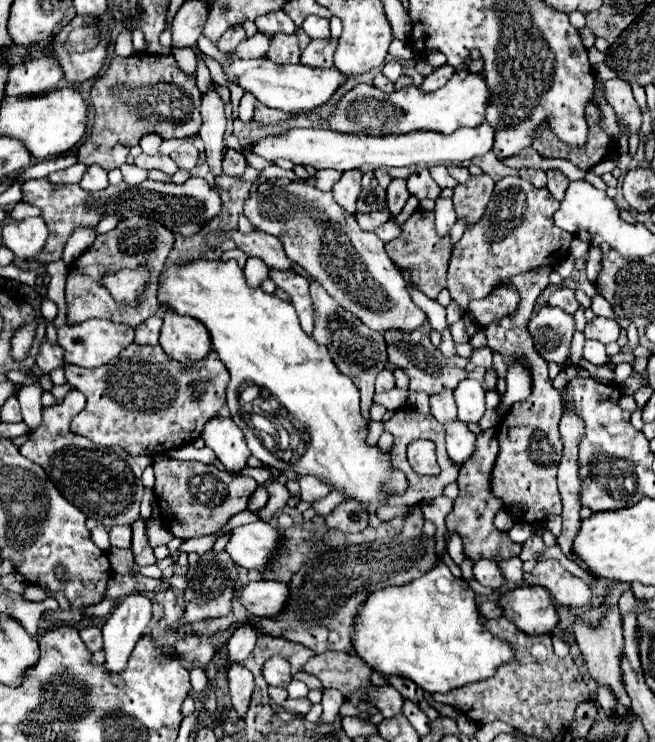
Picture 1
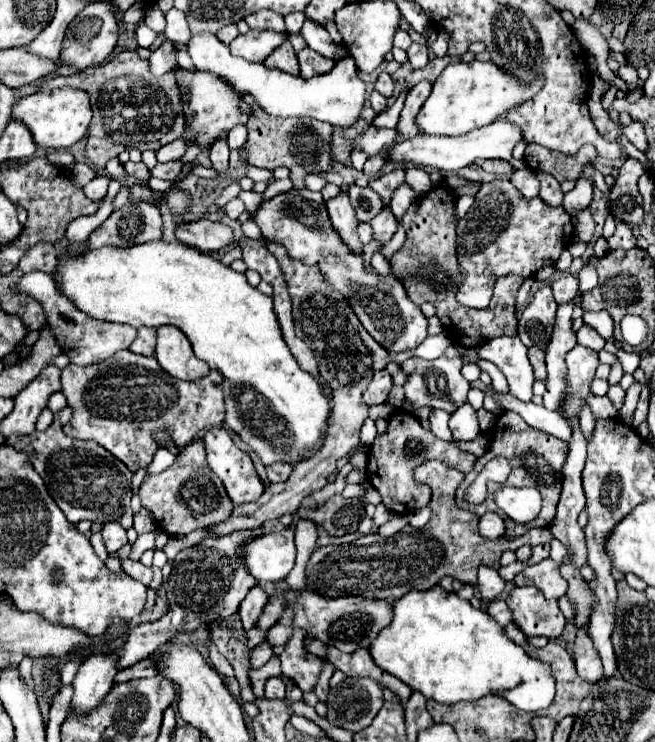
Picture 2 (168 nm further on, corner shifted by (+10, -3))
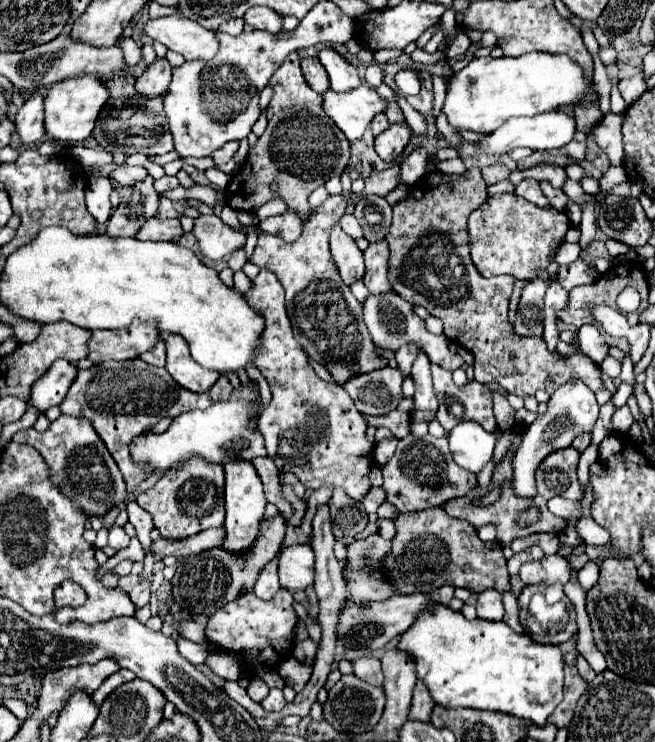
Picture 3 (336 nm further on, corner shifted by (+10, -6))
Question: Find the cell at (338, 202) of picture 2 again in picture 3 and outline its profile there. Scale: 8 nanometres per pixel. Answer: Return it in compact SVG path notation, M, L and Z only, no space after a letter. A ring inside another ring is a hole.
M336 225L330 235L330 251L332 251L332 259L340 271L340 277L348 287L352 283L356 283L358 279L362 279L362 275L364 275L362 251L358 249L356 241L340 229L340 225Z

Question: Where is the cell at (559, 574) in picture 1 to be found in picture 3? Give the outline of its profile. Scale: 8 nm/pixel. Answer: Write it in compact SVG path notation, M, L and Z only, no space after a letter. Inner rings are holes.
M544 555L540 561L528 561L520 567L520 579L526 585L534 583L566 583L570 579L568 561L560 555Z

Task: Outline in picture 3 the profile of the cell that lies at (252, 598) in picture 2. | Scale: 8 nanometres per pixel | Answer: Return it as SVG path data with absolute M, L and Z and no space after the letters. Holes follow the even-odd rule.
M274 557L270 563L266 563L266 567L260 571L258 575L258 581L254 583L254 593L268 601L276 595L276 591L280 589L280 583L278 583L278 559Z

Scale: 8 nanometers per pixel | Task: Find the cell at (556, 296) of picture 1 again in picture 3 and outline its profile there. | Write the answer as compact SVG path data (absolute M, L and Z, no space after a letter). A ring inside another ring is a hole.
M576 259L574 263L562 265L558 271L558 283L570 291L572 287L584 285L584 283L594 283L600 277L596 267L584 259Z

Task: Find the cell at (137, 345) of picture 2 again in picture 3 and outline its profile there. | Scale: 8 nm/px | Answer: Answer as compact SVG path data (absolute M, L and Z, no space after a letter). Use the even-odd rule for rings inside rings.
M164 341L158 343L158 347L154 347L154 351L146 351L142 357L142 361L146 361L148 365L154 365L154 367L164 367L166 365L166 349L164 349Z

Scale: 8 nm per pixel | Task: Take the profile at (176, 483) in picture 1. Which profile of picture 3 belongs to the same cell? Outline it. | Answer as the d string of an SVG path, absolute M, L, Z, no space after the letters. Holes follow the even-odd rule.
M190 459L190 463L186 463L186 467L182 467L182 471L170 471L166 475L162 475L160 481L152 489L148 489L146 493L142 493L138 497L138 505L152 515L154 527L160 531L160 535L164 539L186 539L190 535L204 531L204 529L222 527L222 519L224 519L224 467L216 465L216 463L202 463L200 459Z

